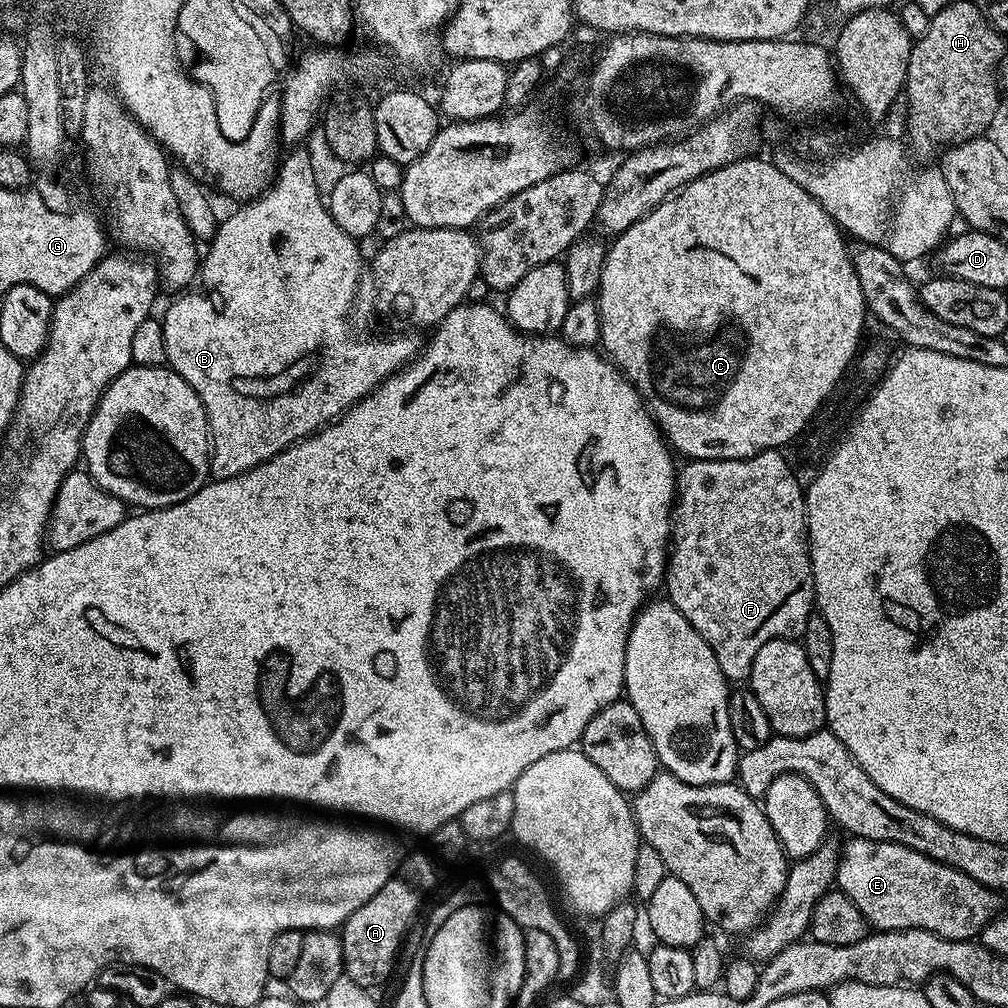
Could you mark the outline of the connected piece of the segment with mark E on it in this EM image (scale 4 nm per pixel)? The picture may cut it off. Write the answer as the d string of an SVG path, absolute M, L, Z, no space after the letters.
M861 836L849 841L840 853L835 887L847 894L858 910L862 910L873 929L893 932L903 928L921 928L951 940L976 940L1001 907L1001 897L991 888L982 886L982 882L974 882L974 878L962 874L962 870L954 870L942 862L926 858L926 854L918 854L918 850Z

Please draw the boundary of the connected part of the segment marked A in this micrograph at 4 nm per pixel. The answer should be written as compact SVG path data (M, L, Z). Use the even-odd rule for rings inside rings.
M409 851L386 886L382 886L382 890L378 890L378 894L374 894L366 906L358 906L358 910L354 910L354 914L350 914L348 921L342 925L339 938L345 973L364 988L375 989L375 984L382 983L391 974L396 964L396 951L404 940L404 931L411 926L424 895L436 884L437 865L433 857L425 852Z

